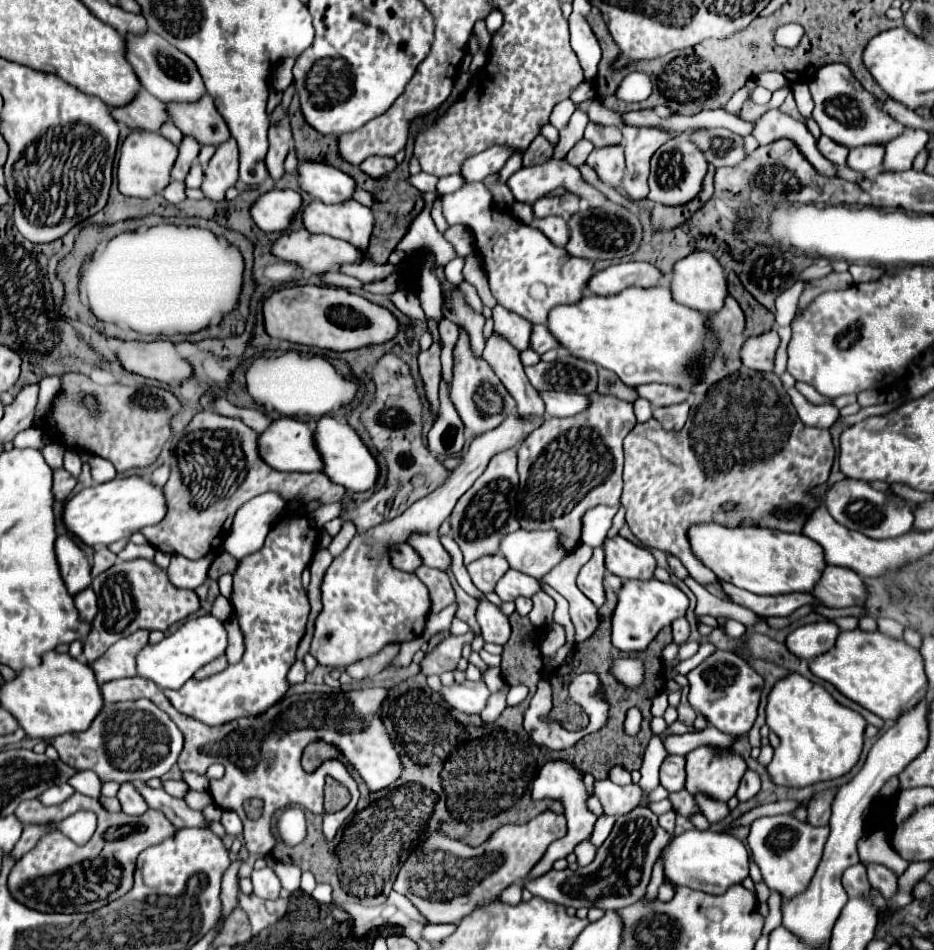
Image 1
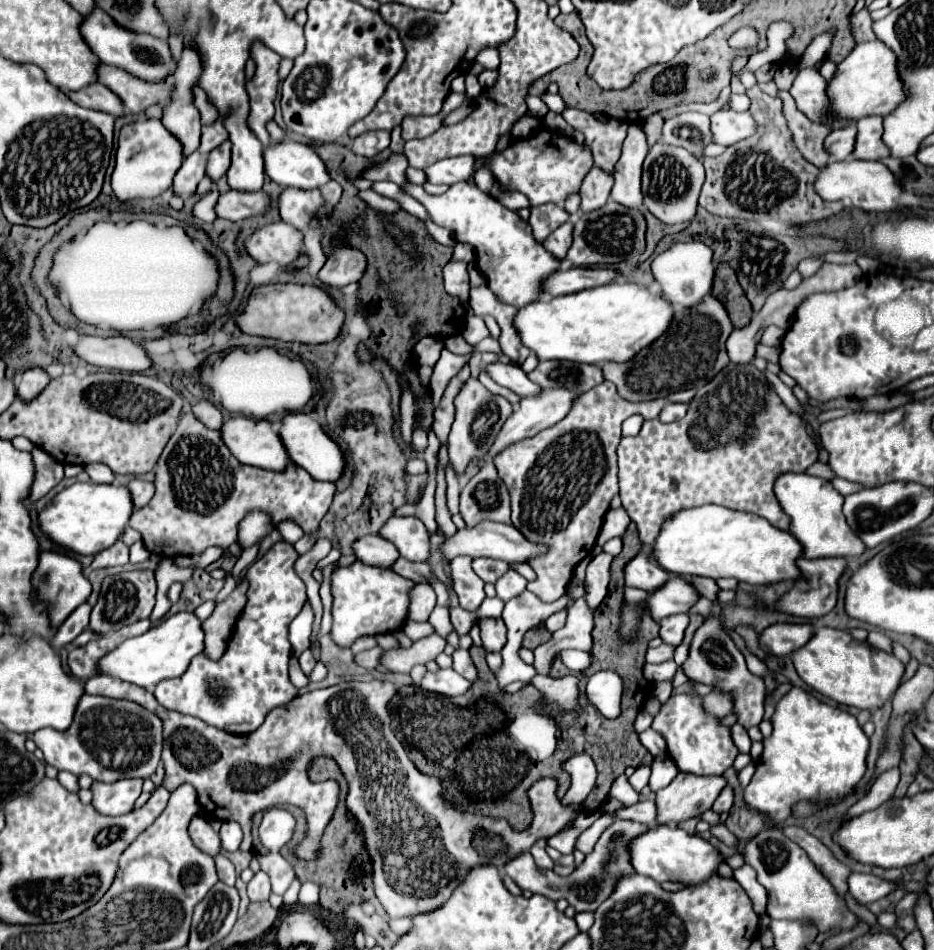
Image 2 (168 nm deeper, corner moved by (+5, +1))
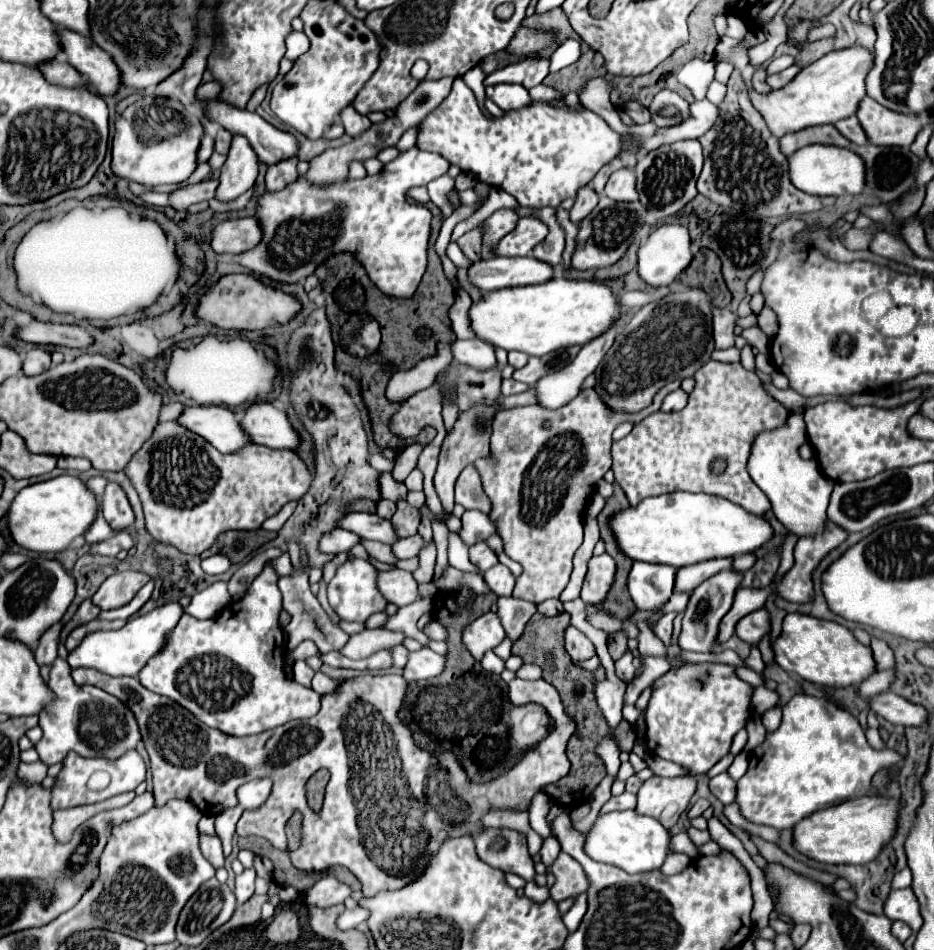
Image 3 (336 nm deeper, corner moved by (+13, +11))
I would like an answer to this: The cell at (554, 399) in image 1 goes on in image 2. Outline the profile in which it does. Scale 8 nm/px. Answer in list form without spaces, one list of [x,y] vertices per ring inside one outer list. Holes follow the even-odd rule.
[[[493,362],[493,364],[487,364],[485,366],[485,372],[501,386],[513,390],[515,394],[519,396],[533,396],[537,394],[541,388],[537,384],[533,384],[527,374],[515,366],[515,364],[503,364],[503,362]]]

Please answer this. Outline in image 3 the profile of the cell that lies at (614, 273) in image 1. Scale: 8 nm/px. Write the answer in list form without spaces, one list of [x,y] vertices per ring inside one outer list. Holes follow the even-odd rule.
[[[533,256],[523,258],[493,258],[479,260],[469,268],[469,278],[475,286],[485,292],[515,288],[515,286],[531,286],[543,284],[545,280],[555,278],[555,266],[541,262]]]

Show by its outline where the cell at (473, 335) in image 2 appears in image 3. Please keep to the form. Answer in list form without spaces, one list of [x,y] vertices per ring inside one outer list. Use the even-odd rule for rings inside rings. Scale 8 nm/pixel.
[[[439,342],[435,354],[425,356],[411,370],[401,370],[401,372],[393,374],[393,378],[389,380],[385,396],[391,402],[393,400],[401,402],[401,400],[413,396],[415,392],[419,392],[423,388],[429,388],[437,380],[437,372],[443,372],[451,362],[453,362],[451,344],[449,342]]]

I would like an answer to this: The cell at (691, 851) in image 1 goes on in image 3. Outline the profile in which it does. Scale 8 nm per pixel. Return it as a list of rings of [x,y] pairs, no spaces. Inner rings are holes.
[[[635,810],[609,812],[597,818],[593,828],[587,834],[585,850],[593,860],[607,862],[623,868],[629,874],[659,870],[665,858],[671,854],[671,832],[651,816],[641,816]]]

